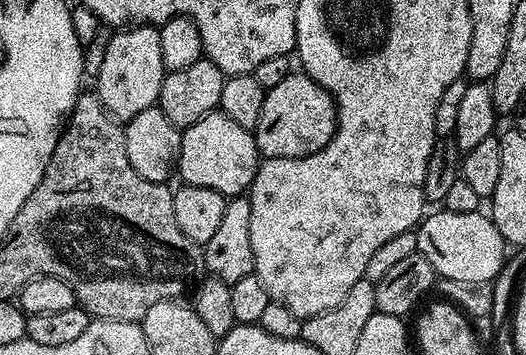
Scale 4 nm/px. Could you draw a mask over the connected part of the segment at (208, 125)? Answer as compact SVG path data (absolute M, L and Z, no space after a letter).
M219 109L207 113L207 117L195 121L195 125L181 132L175 171L178 176L181 174L182 184L203 185L205 189L215 189L226 197L244 195L253 184L258 166L259 152L254 132Z

